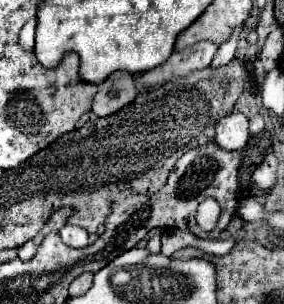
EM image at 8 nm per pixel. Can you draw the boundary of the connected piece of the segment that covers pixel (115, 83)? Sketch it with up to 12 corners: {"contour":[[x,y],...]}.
{"contour":[[116,70],[98,84],[96,116],[108,116],[136,98],[130,72]]}

